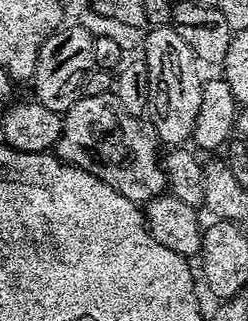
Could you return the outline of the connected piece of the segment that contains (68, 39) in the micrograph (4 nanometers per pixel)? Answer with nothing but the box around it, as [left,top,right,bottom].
[30,24,96,114]

